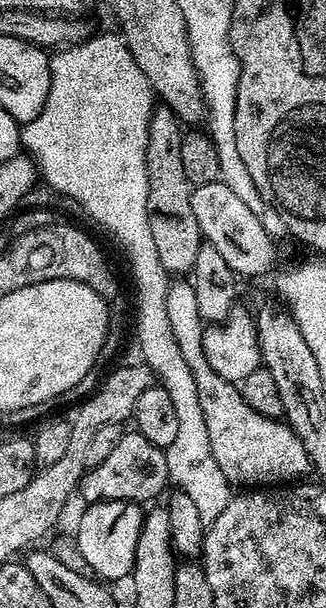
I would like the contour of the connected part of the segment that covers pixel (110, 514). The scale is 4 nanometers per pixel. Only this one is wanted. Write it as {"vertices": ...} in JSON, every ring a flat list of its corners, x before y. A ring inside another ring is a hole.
{"vertices":[[104,501,92,503,78,519,76,538,80,551,99,580,124,580,131,574,136,557,136,541,144,533,142,527,143,508,128,501]]}

